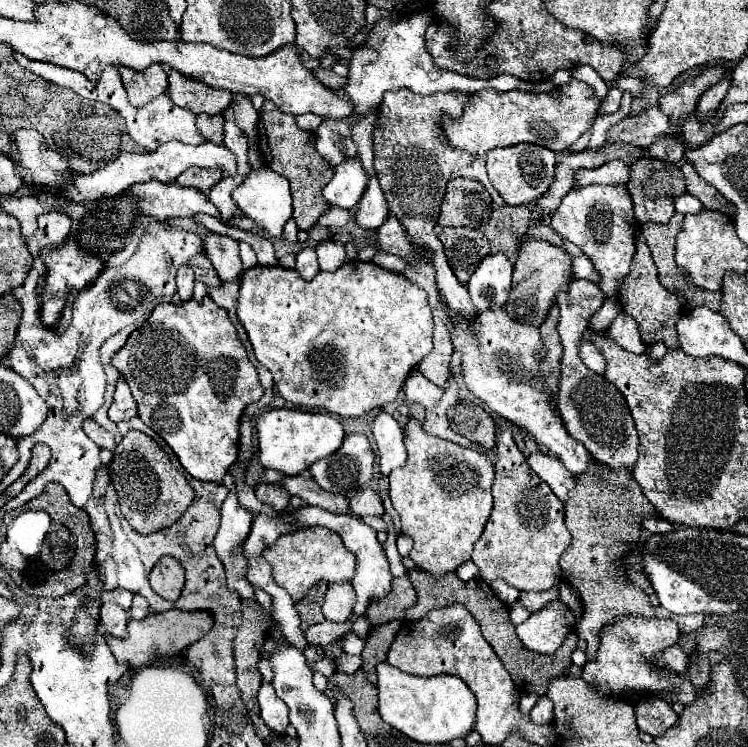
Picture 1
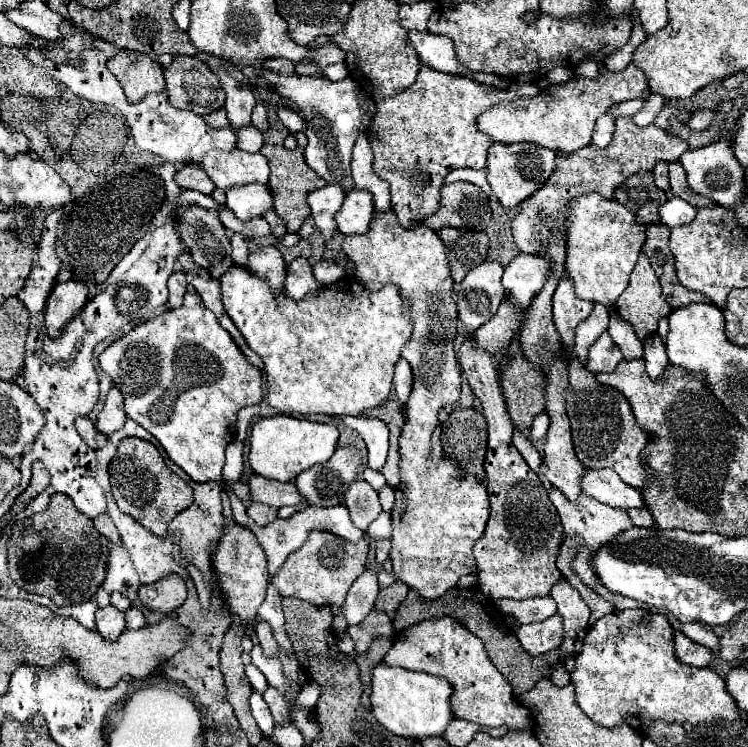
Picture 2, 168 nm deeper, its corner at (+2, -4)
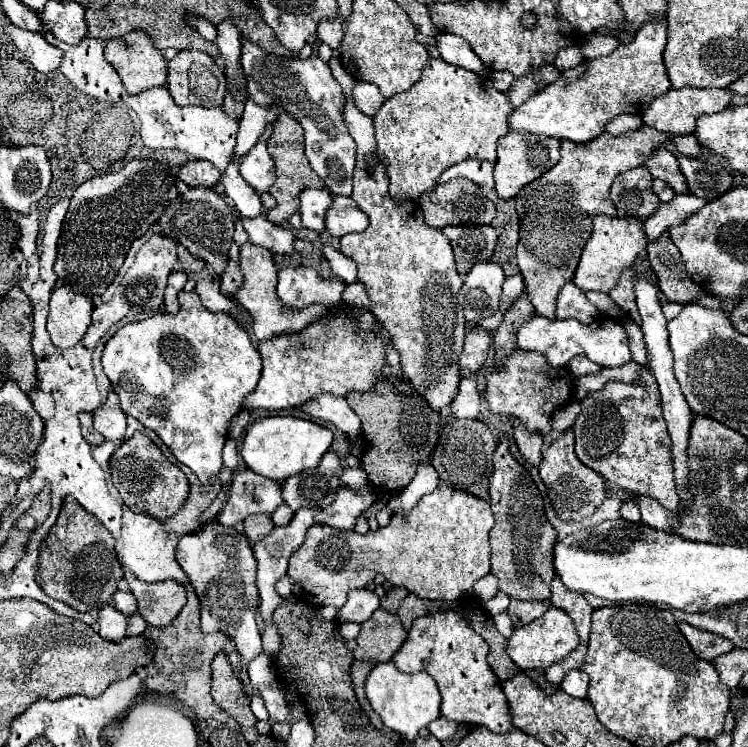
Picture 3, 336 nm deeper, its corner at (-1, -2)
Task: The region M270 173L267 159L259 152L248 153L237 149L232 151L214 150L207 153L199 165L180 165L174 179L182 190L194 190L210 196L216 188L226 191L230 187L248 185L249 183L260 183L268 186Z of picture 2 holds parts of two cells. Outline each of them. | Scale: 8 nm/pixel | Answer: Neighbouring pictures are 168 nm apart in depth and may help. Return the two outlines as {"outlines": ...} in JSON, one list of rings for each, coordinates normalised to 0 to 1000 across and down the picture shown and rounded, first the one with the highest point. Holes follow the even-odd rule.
{"outlines":[[[[286,201],[273,209],[266,220],[283,244],[297,256],[307,250],[348,245],[358,249],[361,222],[349,205],[332,205],[326,201]]],[[[262,220],[241,221],[233,240],[243,254],[259,254],[273,261],[281,262],[290,252],[278,232]]]]}

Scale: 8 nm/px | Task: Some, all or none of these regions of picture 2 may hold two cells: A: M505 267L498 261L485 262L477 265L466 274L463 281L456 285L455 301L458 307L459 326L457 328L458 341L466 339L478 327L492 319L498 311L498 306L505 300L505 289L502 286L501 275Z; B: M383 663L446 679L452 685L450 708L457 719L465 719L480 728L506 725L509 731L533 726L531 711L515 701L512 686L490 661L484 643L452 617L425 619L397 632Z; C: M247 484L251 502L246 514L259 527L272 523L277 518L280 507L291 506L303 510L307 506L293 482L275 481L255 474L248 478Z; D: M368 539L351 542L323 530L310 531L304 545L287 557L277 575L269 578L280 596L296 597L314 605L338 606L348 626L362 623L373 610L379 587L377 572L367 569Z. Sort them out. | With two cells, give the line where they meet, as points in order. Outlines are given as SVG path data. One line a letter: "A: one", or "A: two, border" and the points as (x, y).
A: one
B: one
C: two, border (251, 502), (262, 502), (277, 509)
D: two, border (365, 567), (351, 583), (341, 607)

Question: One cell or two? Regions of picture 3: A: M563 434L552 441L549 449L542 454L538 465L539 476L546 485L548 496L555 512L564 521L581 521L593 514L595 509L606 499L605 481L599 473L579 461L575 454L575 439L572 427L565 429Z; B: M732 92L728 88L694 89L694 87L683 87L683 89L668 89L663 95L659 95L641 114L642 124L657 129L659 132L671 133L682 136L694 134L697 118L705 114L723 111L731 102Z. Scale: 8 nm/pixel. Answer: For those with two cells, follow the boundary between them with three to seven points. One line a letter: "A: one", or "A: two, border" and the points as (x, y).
A: one
B: one

